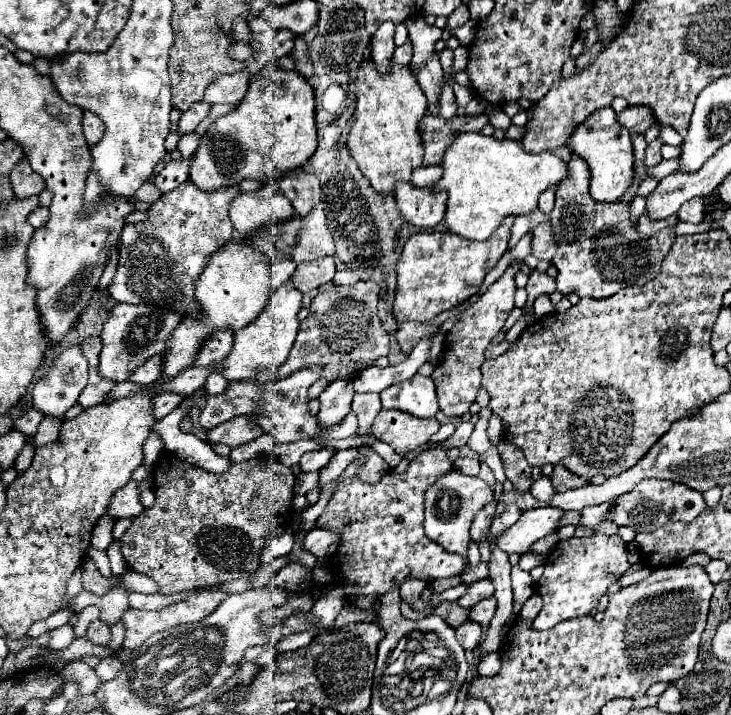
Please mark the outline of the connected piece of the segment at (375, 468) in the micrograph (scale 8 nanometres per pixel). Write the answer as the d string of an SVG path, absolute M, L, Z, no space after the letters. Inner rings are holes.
M367 449L367 463L363 463L363 471L357 471L355 475L361 477L365 483L375 483L383 475L389 473L389 465L383 457L379 457L373 449Z

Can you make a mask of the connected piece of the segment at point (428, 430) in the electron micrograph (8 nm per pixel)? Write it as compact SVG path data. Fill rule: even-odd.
M381 409L371 425L371 433L391 445L395 453L407 455L415 451L419 445L427 443L431 435L439 431L441 423L437 419L419 419L415 415L403 411L387 411Z

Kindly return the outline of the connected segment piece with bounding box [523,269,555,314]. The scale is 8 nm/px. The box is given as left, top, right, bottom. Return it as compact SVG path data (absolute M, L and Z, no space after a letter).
M533 269L531 275L529 275L529 281L527 281L527 287L525 287L525 289L527 289L528 299L523 308L523 314L525 314L529 308L533 307L537 295L541 295L541 293L553 293L553 291L555 291L555 281L549 279L543 271Z

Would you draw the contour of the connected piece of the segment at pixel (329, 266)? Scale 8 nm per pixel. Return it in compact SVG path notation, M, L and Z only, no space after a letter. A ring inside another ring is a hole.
M323 257L311 263L299 263L291 281L293 287L299 289L301 293L309 293L311 289L321 287L323 283L329 283L335 275L335 261L333 257Z

